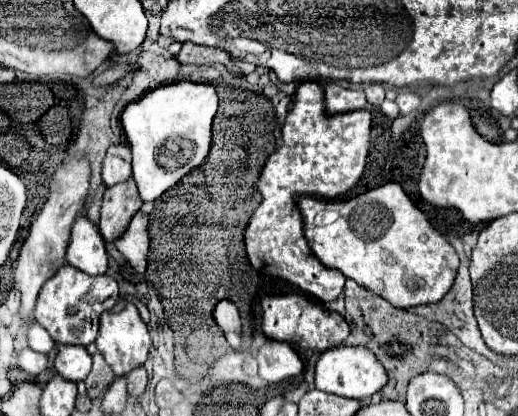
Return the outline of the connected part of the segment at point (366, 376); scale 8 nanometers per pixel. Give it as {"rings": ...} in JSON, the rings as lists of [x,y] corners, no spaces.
{"rings":[[[338,346],[330,348],[320,354],[316,362],[316,388],[322,392],[338,394],[344,398],[356,398],[356,400],[366,400],[368,396],[376,394],[382,390],[388,382],[388,374],[384,366],[378,362],[378,358],[362,348],[362,346]]]}

